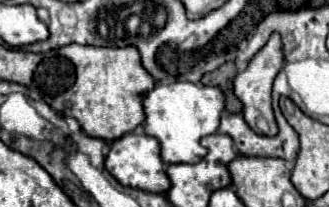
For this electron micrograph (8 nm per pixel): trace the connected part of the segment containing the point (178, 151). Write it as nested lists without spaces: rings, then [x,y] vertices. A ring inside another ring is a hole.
[[[173,82],[165,86],[155,86],[143,94],[145,106],[145,134],[153,136],[161,144],[161,158],[165,164],[195,164],[205,156],[205,148],[199,140],[207,134],[215,134],[225,110],[225,96],[217,86],[193,84],[193,82]]]

